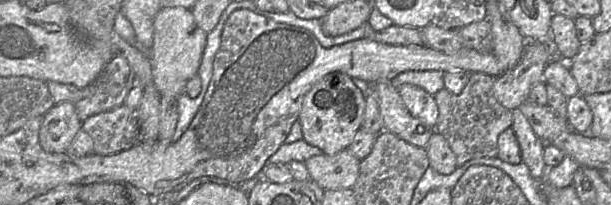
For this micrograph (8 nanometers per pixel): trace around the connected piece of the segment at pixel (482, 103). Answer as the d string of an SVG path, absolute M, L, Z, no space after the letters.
M471 73L460 94L453 94L443 88L434 95L438 106L435 132L448 142L458 167L474 158L496 157L499 135L512 126L512 111L502 106L494 97L494 80L495 77L488 74Z

